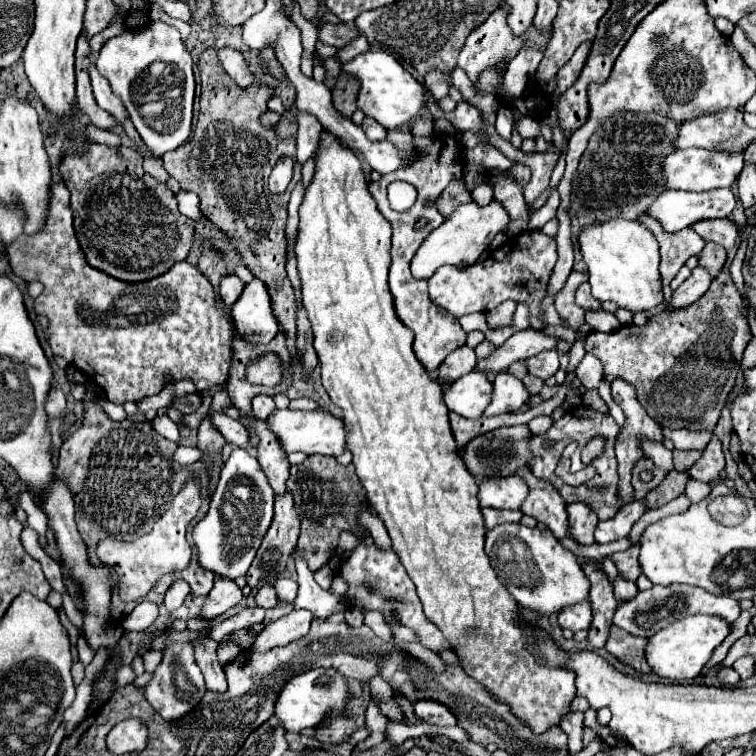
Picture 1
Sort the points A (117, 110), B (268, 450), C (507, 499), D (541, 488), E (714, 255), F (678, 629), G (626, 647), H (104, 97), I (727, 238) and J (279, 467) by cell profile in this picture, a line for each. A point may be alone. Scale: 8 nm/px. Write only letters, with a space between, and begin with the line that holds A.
A H
B J
C
D
E
F
G
I

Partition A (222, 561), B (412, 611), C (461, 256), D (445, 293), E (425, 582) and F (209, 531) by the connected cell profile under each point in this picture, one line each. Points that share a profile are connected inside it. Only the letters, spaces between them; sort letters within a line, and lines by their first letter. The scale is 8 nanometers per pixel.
A F
B
C
D
E

